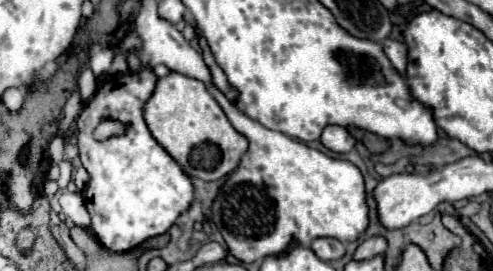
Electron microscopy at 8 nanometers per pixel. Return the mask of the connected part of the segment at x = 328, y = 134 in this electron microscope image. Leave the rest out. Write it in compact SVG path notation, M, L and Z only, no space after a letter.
M328 125L322 131L320 139L334 153L348 153L354 147L354 143L356 143L356 139L344 127L340 127L340 125Z

